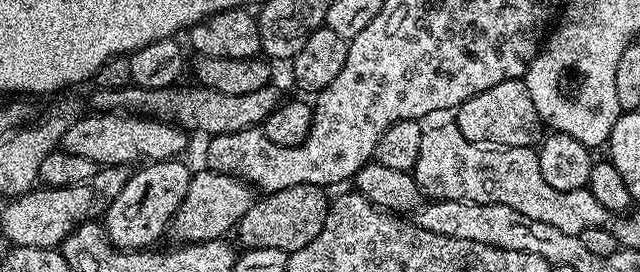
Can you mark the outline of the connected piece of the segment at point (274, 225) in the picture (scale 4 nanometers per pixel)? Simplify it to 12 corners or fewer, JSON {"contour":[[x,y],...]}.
{"contour":[[300,184],[254,199],[245,248],[297,252],[323,230],[330,197]]}

